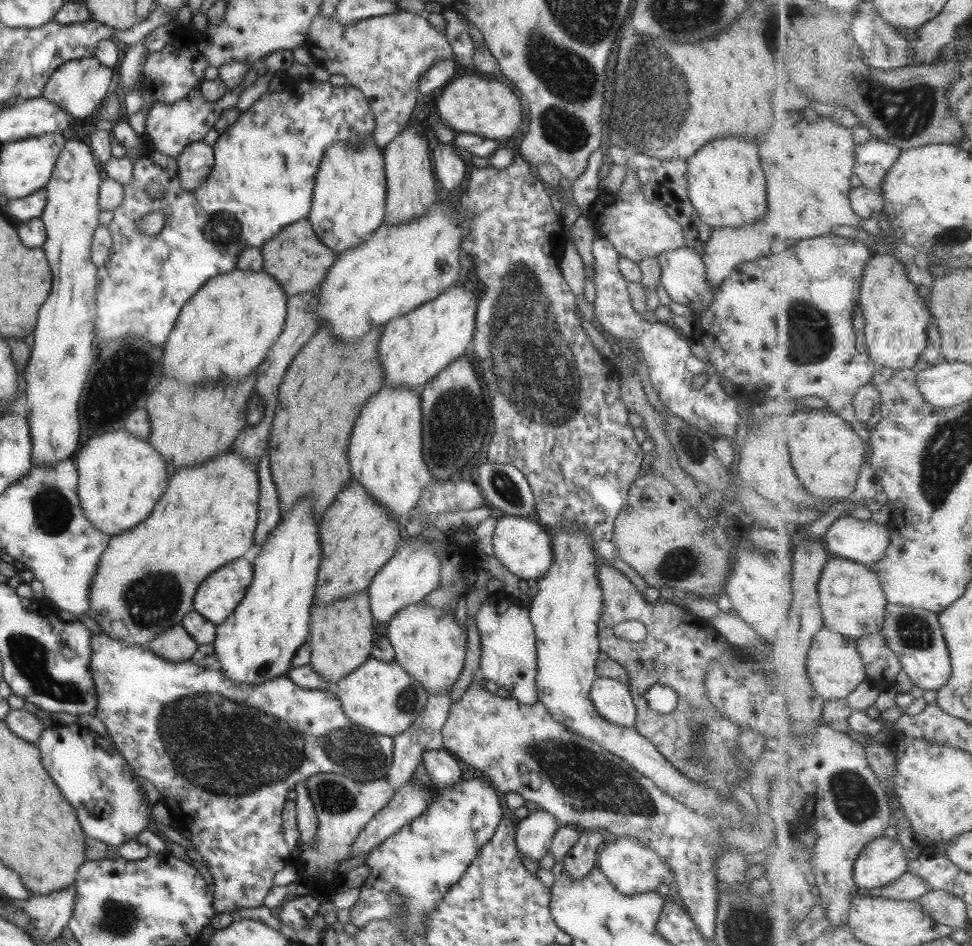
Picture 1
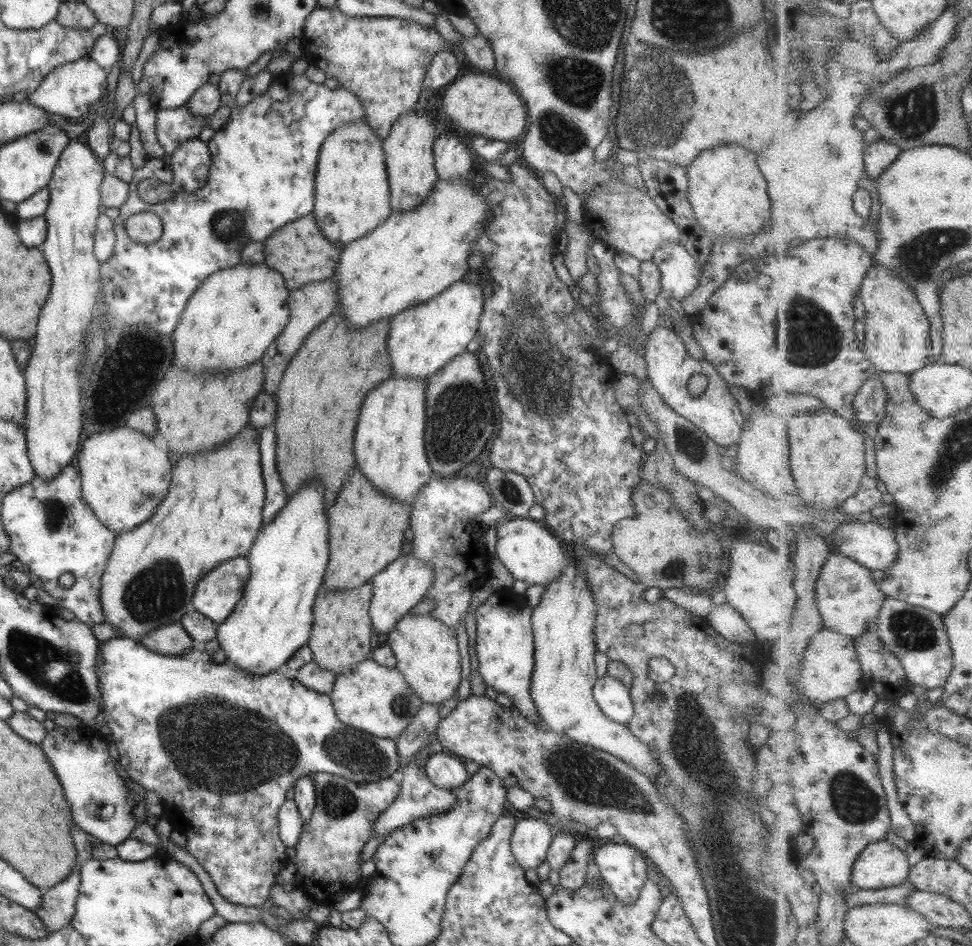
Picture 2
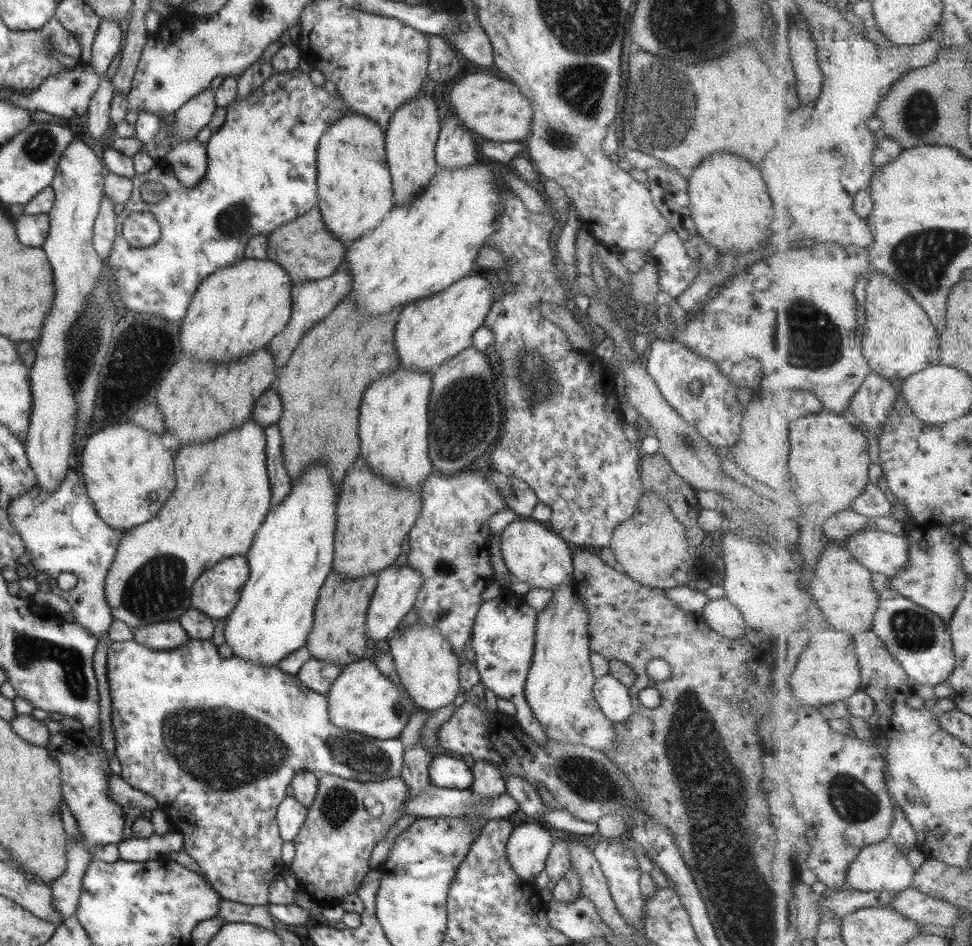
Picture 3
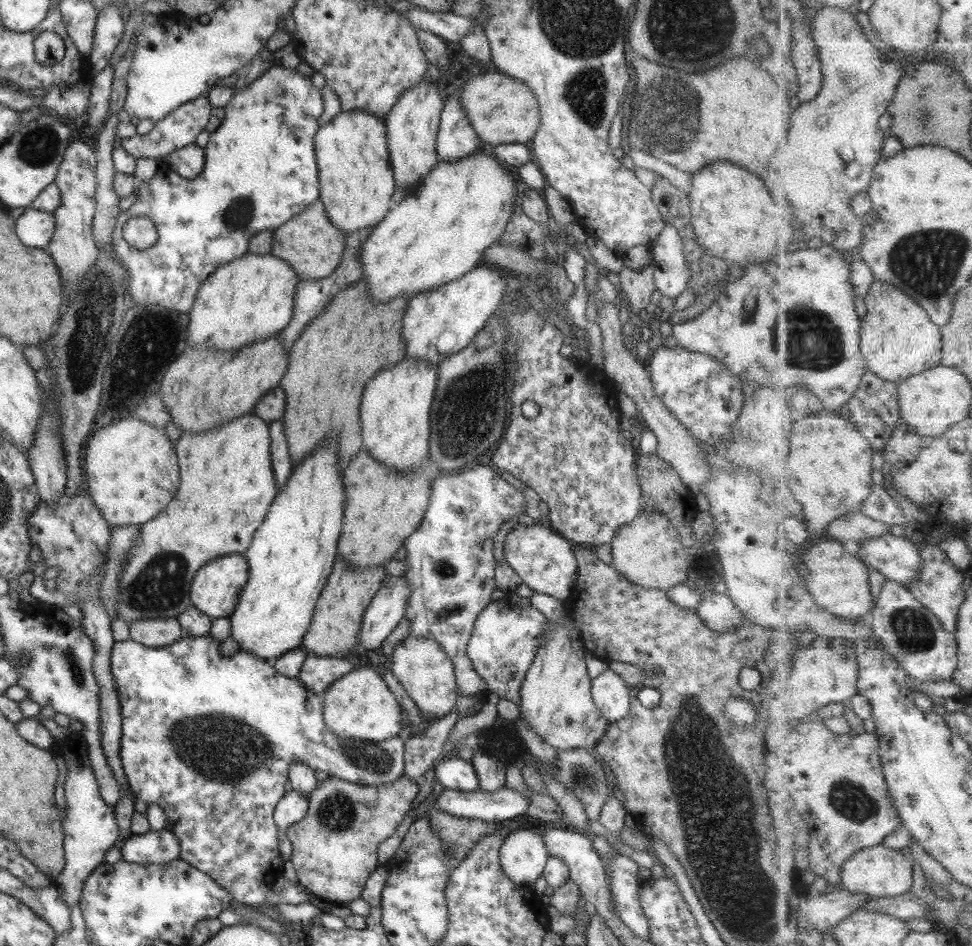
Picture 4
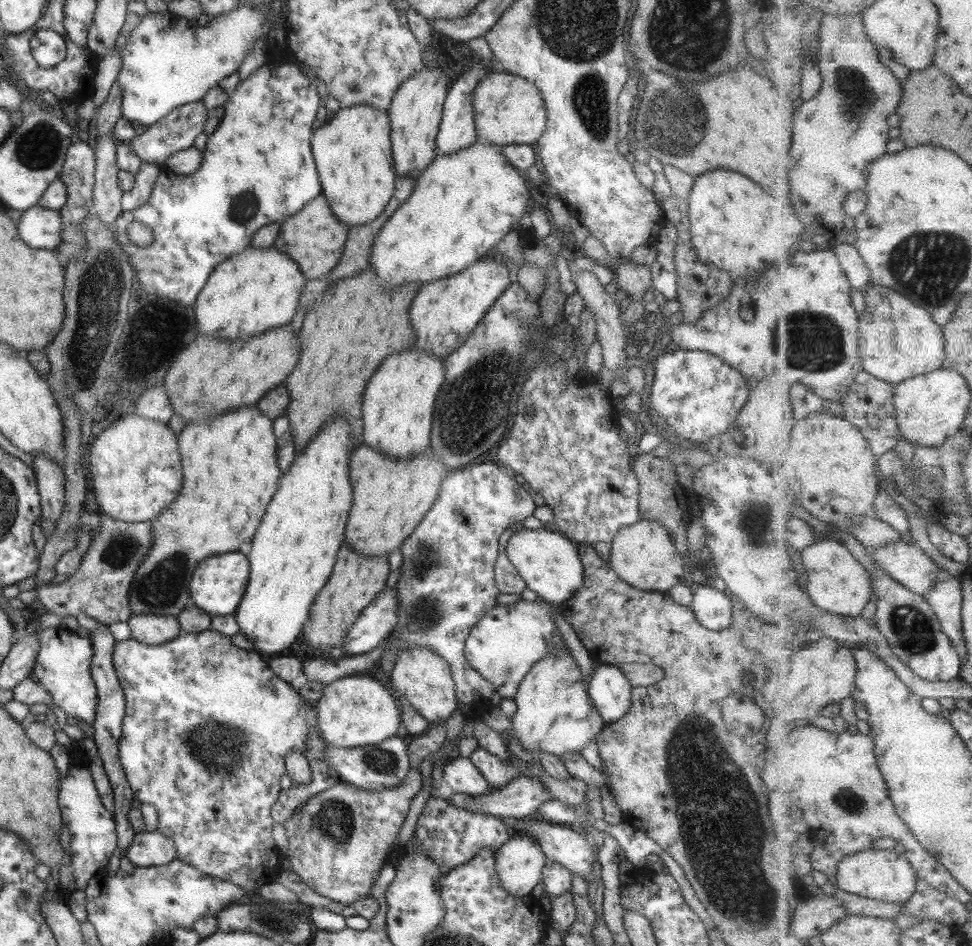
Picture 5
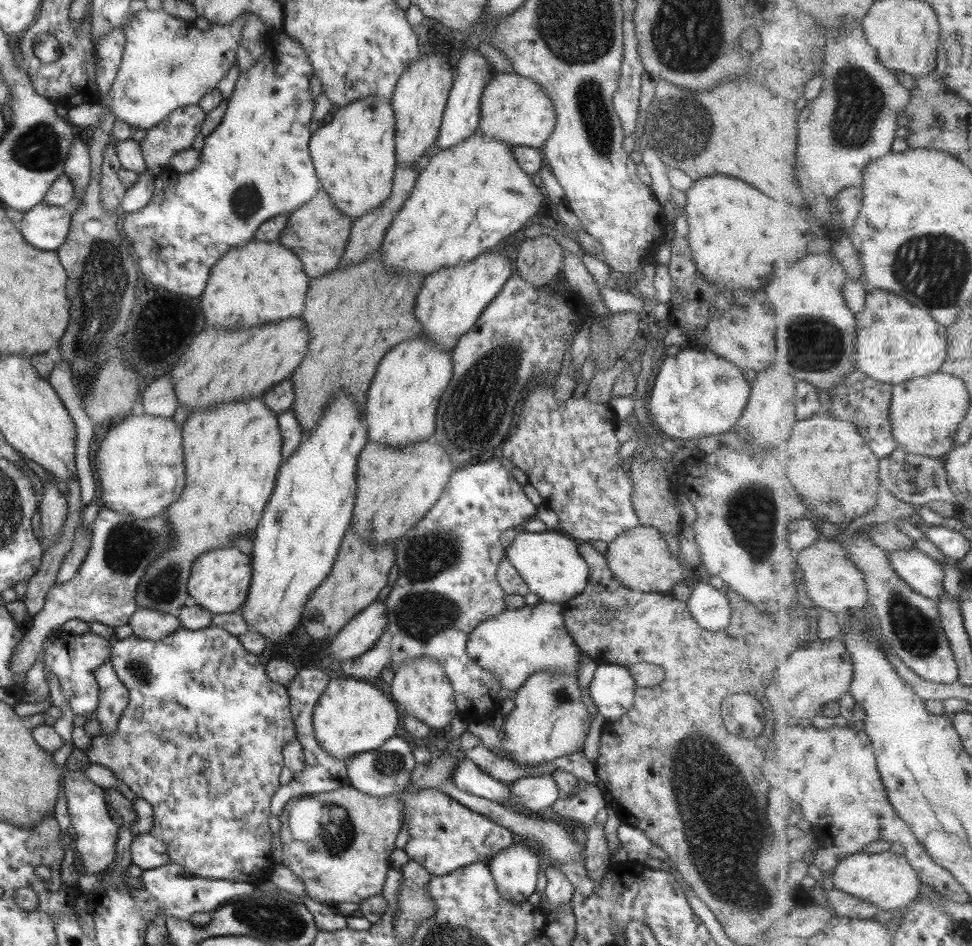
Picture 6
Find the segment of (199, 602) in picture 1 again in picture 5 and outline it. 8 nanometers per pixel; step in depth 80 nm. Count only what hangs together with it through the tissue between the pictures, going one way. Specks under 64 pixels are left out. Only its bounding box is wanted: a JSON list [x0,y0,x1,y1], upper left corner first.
[188,550,248,615]

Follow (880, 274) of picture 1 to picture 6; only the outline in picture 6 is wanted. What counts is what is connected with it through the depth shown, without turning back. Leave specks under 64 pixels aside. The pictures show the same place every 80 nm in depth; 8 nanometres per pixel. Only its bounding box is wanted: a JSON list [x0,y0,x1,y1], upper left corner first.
[858,288,948,384]

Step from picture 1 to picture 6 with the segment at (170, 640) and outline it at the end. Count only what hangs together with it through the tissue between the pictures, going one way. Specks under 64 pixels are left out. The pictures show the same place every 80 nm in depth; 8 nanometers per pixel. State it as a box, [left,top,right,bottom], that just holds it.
[128,608,180,642]

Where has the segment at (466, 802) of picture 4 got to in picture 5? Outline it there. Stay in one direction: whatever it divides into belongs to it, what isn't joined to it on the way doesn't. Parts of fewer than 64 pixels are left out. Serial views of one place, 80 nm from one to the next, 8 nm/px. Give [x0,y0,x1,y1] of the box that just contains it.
[448,775,551,819]

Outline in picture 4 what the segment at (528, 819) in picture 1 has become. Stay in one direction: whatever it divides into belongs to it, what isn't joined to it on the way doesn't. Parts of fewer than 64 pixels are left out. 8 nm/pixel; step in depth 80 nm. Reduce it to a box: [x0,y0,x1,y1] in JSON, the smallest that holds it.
[498,829,548,889]

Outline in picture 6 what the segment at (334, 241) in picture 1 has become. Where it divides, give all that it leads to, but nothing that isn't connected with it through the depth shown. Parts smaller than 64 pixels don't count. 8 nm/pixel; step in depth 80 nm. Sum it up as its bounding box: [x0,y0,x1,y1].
[311,96,396,221]

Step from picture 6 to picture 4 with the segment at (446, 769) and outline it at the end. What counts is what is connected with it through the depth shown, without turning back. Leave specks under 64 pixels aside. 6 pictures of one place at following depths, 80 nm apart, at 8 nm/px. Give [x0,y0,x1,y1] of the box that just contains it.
[287,776,418,905]

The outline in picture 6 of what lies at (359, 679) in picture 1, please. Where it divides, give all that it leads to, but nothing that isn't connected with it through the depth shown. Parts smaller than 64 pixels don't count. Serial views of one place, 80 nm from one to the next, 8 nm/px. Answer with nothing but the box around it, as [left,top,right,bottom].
[312,676,398,762]

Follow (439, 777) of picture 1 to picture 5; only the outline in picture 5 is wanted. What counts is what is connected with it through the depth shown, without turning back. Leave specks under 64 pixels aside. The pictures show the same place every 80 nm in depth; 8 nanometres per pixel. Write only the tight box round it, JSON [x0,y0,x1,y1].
[443,754,493,797]

